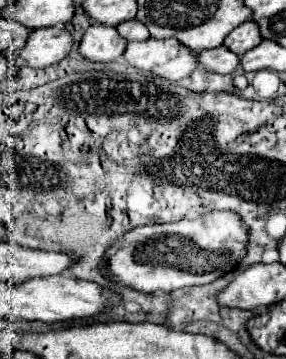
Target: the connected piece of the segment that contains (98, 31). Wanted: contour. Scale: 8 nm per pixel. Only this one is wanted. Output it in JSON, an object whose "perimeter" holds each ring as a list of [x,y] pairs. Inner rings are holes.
{"perimeter":[[[91,25],[79,45],[79,53],[97,63],[115,61],[125,53],[127,41],[111,25]]]}

